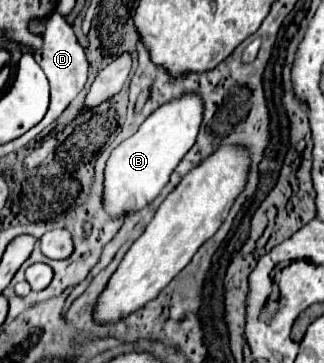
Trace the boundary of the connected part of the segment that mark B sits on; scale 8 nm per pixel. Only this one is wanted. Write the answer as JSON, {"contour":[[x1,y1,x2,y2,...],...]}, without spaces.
{"contour":[[188,91,186,95,158,107,132,137,112,151,104,171,104,205,110,215,142,209,166,187,170,173,178,167,198,137,202,111,202,95]]}

